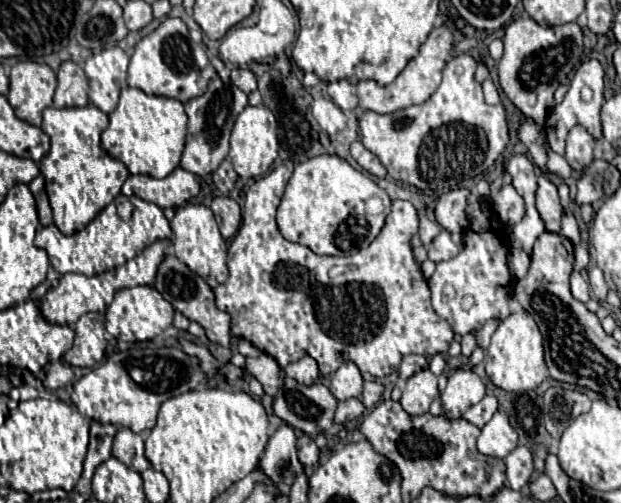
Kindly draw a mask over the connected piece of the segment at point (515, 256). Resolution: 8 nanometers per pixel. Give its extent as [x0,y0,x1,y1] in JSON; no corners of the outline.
[508,248,530,280]

